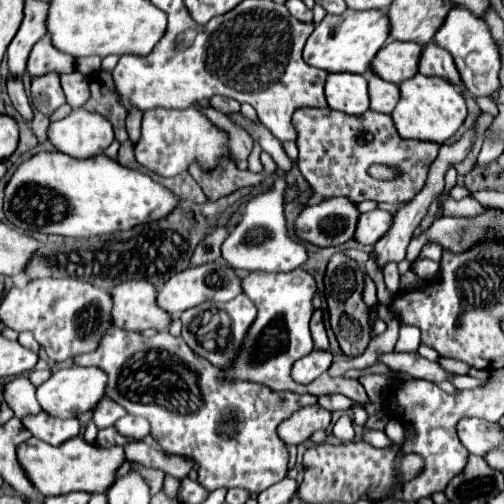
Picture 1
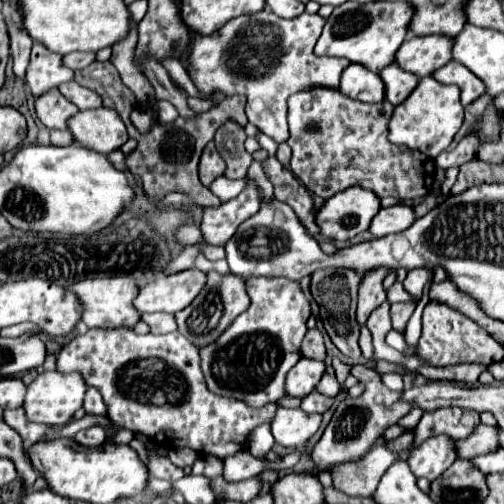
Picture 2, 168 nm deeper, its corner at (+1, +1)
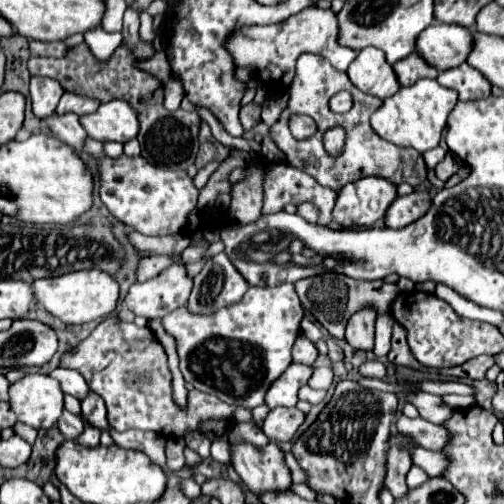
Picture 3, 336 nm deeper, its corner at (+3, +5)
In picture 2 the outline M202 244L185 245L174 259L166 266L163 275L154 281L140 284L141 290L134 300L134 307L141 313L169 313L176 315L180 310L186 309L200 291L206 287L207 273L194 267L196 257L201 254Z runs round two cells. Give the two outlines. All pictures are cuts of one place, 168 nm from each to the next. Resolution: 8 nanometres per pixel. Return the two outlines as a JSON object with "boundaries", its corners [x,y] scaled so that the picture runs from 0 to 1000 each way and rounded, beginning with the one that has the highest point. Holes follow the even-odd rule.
{"boundaries":[[[[401,484],[367,486],[345,514],[329,528],[323,546],[347,544],[385,530],[389,510],[399,504]]],[[[381,530],[347,544],[315,546],[306,558],[278,563],[266,609],[280,621],[349,625],[369,613],[409,569],[411,542]]]]}

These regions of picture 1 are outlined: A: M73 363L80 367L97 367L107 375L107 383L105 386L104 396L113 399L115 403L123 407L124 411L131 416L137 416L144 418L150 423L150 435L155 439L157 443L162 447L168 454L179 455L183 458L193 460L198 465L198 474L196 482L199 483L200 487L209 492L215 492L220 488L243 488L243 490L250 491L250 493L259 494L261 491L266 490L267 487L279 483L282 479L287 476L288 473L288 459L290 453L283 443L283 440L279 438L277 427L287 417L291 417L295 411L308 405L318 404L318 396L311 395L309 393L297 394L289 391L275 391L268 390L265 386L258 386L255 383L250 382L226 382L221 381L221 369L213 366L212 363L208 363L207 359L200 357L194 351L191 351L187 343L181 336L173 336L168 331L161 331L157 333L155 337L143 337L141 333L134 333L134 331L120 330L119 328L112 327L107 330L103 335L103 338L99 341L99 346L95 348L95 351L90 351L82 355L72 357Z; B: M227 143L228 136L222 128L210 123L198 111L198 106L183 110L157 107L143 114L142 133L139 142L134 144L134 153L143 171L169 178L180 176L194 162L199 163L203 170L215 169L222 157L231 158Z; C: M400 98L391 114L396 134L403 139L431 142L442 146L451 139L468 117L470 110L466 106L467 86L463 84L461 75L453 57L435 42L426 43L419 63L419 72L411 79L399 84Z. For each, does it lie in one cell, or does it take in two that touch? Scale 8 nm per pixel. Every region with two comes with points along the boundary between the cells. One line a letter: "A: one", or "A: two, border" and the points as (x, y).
A: one
B: one
C: two, border (419, 72), (427, 76), (440, 76), (449, 81), (463, 94)

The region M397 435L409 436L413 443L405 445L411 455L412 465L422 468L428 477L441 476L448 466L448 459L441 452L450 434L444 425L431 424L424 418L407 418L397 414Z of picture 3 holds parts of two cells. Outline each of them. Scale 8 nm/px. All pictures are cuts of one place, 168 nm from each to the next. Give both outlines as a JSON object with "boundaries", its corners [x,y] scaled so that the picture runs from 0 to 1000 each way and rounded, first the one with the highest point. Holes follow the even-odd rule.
{"boundaries":[[[[788,821],[786,849],[788,863],[812,865],[819,881],[857,895],[879,893],[893,861],[881,843],[855,841],[841,829],[808,829],[806,823]]],[[[819,879],[804,883],[815,903],[817,923],[837,929],[849,946],[875,944],[889,925],[889,911],[875,895],[857,895]]]]}

